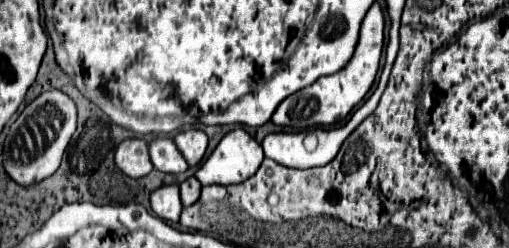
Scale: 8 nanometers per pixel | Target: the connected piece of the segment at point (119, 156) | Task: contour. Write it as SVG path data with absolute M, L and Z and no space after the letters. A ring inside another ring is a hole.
M142 139L122 141L116 149L114 163L124 175L128 175L132 179L146 177L154 169L150 155L148 155L148 145Z

